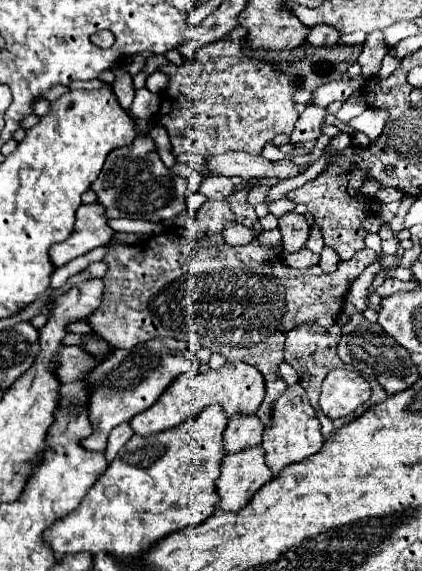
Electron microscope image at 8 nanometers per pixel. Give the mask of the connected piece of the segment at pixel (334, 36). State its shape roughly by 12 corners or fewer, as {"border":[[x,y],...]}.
{"border":[[328,24],[312,26],[310,46],[334,46],[340,32]]}

